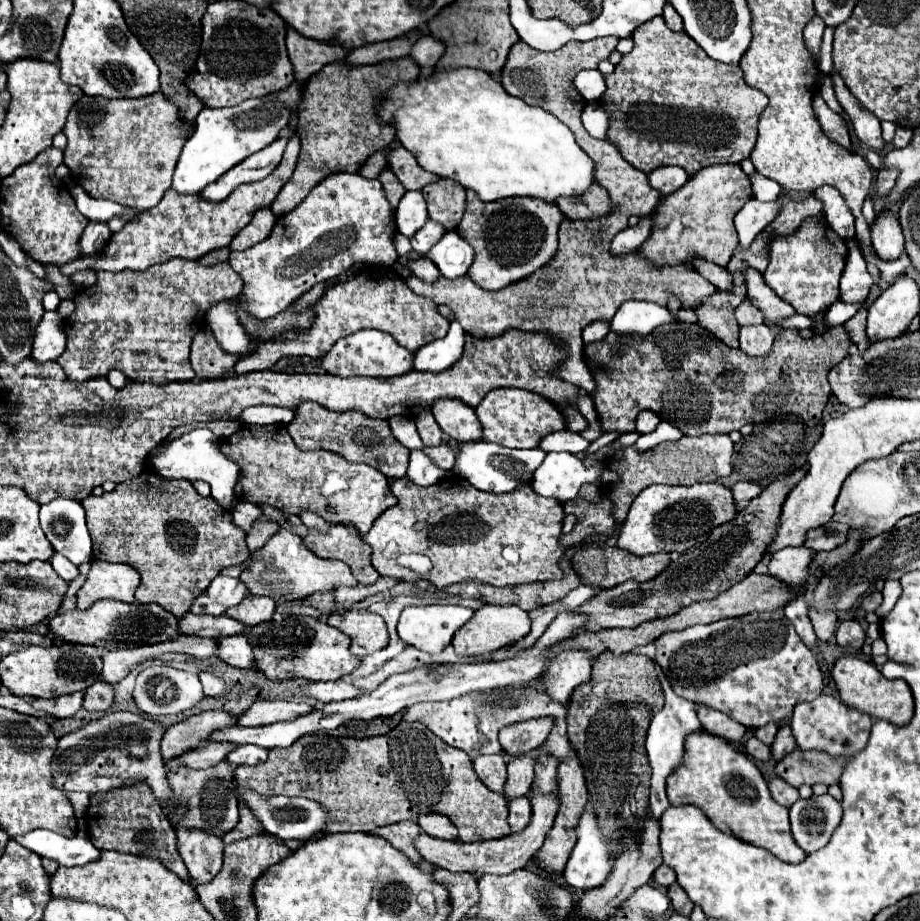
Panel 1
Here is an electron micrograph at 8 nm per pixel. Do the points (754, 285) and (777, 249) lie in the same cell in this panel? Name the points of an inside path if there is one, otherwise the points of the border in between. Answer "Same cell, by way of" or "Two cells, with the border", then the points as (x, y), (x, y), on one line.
Two cells, with the border (762, 273), (763, 281), (784, 302), (793, 306), (797, 313)

